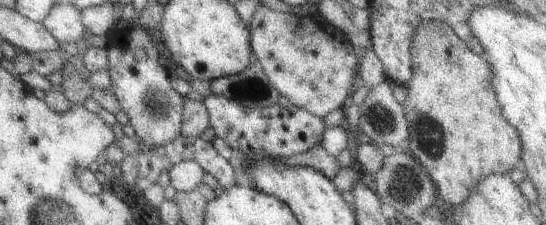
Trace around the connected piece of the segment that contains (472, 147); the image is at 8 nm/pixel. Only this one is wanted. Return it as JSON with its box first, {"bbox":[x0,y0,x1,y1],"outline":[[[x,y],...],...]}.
{"bbox":[402,19,520,205],"outline":[[[432,19],[429,21],[421,21],[416,24],[416,30],[413,31],[412,38],[409,39],[409,56],[410,56],[410,76],[408,76],[408,82],[402,84],[405,86],[407,93],[402,110],[404,112],[404,118],[406,118],[406,124],[408,124],[408,139],[404,144],[405,152],[408,152],[424,169],[428,178],[432,184],[436,193],[439,195],[441,201],[444,201],[448,205],[459,205],[464,202],[464,198],[468,197],[468,192],[472,190],[472,186],[476,186],[476,182],[480,182],[480,178],[488,176],[488,174],[500,174],[504,175],[506,170],[510,170],[516,162],[520,159],[520,142],[514,128],[510,128],[501,114],[500,106],[494,98],[494,92],[492,92],[490,82],[490,70],[488,70],[488,64],[484,61],[481,55],[475,54],[465,46],[462,40],[456,37],[456,34],[452,32],[438,19]]]}

